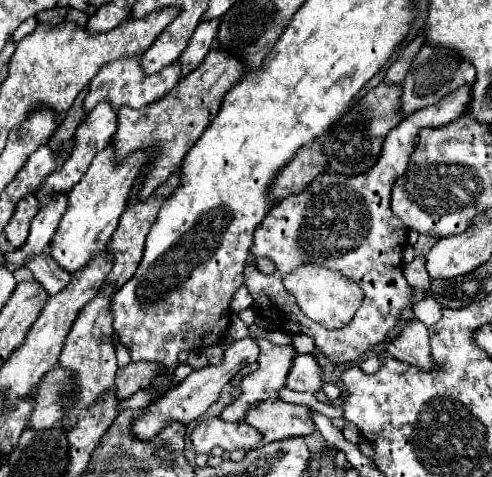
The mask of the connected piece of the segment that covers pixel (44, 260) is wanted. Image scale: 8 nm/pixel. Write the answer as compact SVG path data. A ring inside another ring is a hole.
M49 253L31 255L31 257L25 261L23 267L29 269L31 275L33 275L51 295L59 293L59 291L65 287L65 283L69 283L69 279L71 279L69 273L65 273L65 271L55 263L55 259L49 257Z

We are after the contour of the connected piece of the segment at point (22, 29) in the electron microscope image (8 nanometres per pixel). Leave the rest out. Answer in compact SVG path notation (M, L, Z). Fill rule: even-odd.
M31 17L31 19L25 19L25 21L19 25L19 29L13 33L13 39L19 43L19 41L21 41L25 35L33 33L37 25L39 25L39 23L37 23L37 19L35 19L35 17Z

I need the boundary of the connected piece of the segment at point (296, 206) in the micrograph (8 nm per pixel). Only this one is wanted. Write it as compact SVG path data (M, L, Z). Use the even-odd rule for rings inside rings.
M463 85L461 89L445 95L437 105L419 109L417 113L405 117L387 135L381 157L371 171L359 177L323 173L317 181L313 181L313 185L309 185L309 189L305 189L305 193L287 197L281 205L267 213L255 229L255 243L249 249L245 265L245 285L253 295L253 307L257 313L267 319L275 319L275 315L283 311L283 323L287 329L291 329L291 333L305 333L313 337L317 351L337 365L355 363L369 347L385 339L387 331L399 319L399 309L411 301L411 287L405 283L401 261L403 247L407 245L407 227L391 211L391 189L407 169L419 131L423 127L445 127L469 111L471 87L473 85ZM255 257L271 259L275 263L275 273L261 273L255 265ZM305 261L317 261L319 265L341 269L341 273L353 277L361 285L365 299L349 325L331 331L317 325L297 307L295 297L283 287L283 275L293 273Z

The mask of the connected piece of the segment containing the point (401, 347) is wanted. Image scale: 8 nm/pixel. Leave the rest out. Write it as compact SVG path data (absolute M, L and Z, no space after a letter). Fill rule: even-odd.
M411 319L401 329L397 339L387 345L387 353L399 361L417 365L419 369L433 369L433 363L429 361L429 331L417 319Z

